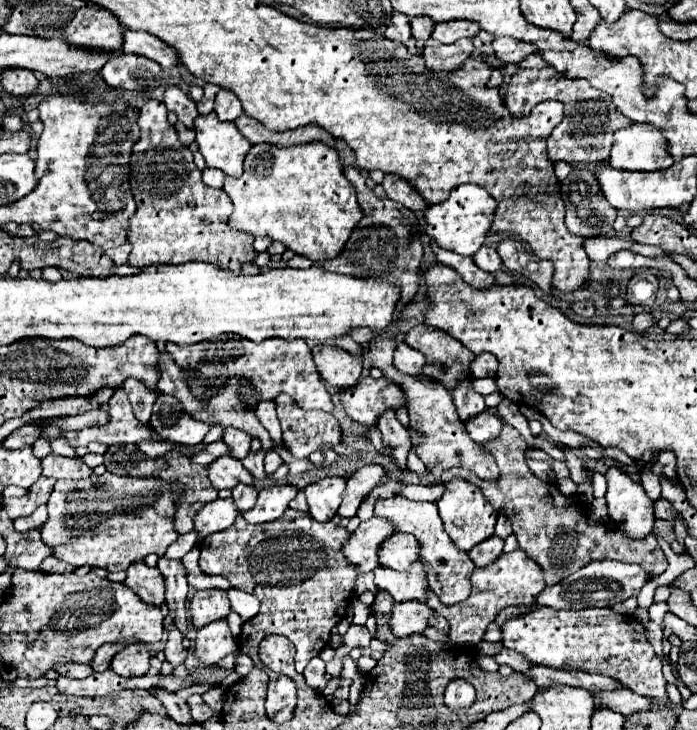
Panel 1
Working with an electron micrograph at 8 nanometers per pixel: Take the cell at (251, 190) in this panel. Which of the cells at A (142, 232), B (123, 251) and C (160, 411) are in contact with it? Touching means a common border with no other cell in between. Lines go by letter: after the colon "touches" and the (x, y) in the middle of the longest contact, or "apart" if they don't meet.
A: touches (231, 213)
B: apart
C: apart

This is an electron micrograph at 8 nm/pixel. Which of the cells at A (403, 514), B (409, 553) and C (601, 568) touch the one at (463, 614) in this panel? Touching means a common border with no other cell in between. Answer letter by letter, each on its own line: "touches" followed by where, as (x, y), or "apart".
A: touches (456, 602)
B: apart
C: touches (539, 594)

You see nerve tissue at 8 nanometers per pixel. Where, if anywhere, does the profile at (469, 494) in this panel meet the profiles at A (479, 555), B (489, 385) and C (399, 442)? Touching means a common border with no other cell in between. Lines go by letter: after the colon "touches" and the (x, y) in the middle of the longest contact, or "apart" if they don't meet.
A: touches (480, 542)
B: apart
C: apart

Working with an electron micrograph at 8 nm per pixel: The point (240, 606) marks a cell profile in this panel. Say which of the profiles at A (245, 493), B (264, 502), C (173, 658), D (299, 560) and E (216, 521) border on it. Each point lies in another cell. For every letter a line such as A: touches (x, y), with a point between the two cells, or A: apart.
A: apart
B: apart
C: apart
D: touches (251, 594)
E: apart

